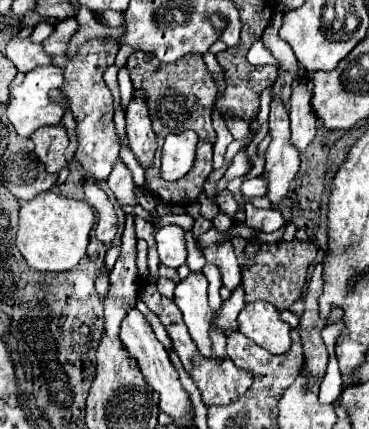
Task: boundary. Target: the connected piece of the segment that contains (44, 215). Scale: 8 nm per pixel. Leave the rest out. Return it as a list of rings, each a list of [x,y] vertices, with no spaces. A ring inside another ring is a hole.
[[[46,191],[30,199],[18,213],[16,245],[28,267],[42,273],[62,273],[78,265],[88,249],[88,233],[94,225],[94,211],[80,201]]]

